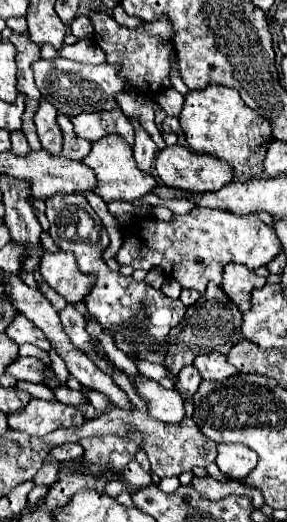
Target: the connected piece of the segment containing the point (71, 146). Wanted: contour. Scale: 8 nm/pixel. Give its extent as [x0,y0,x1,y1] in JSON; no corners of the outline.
[57,114,91,160]

